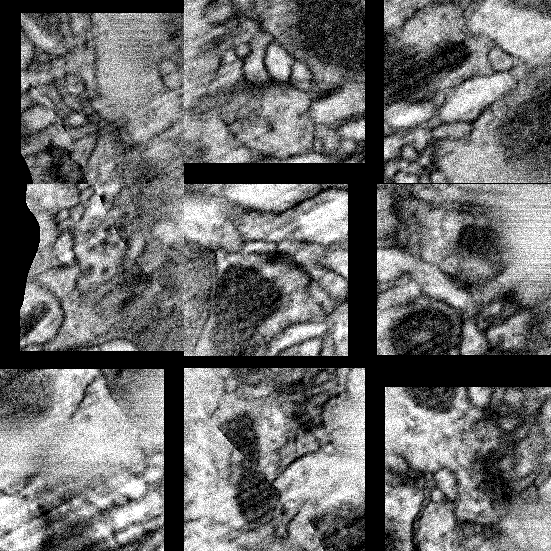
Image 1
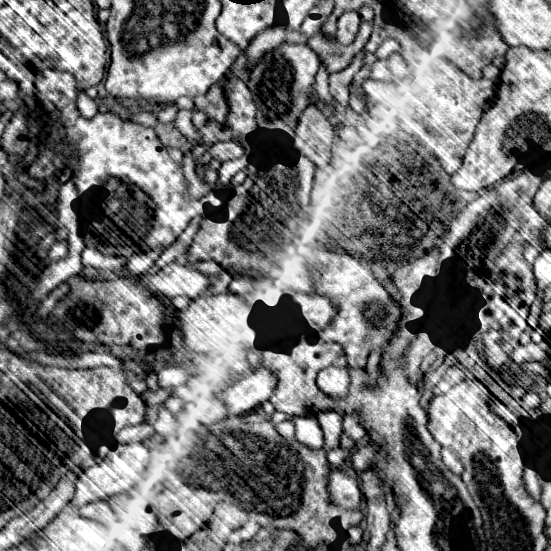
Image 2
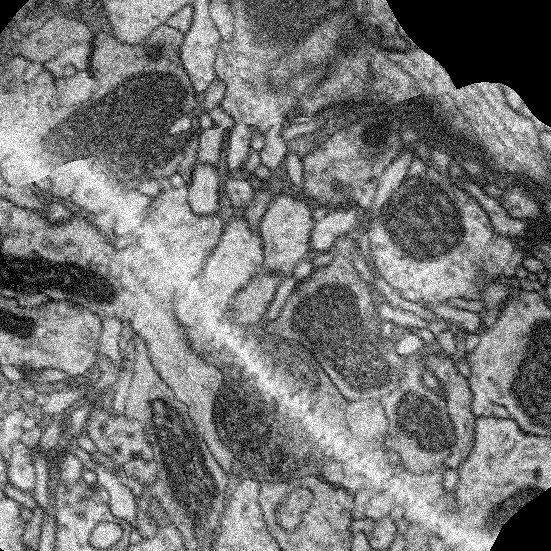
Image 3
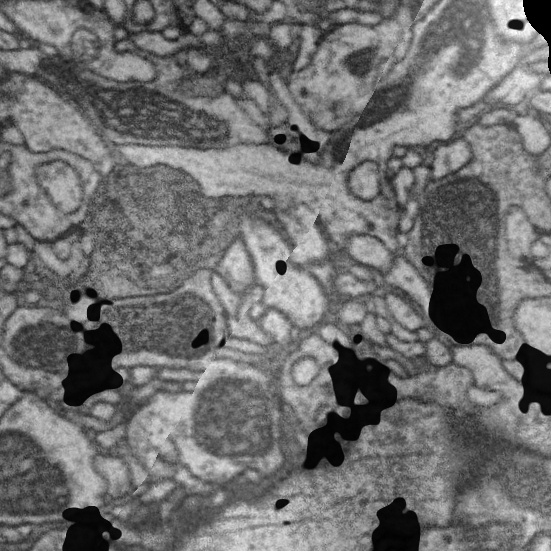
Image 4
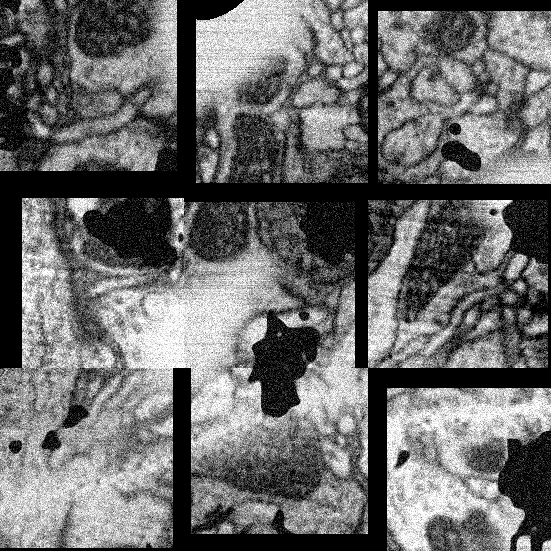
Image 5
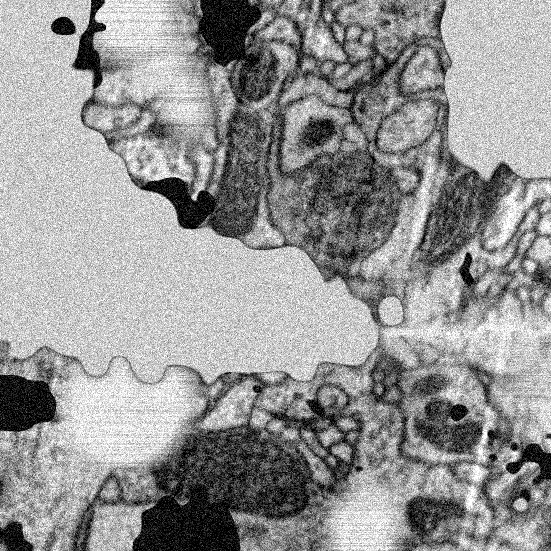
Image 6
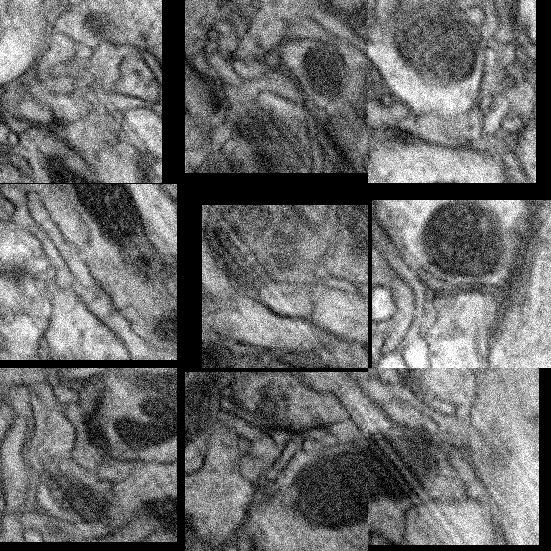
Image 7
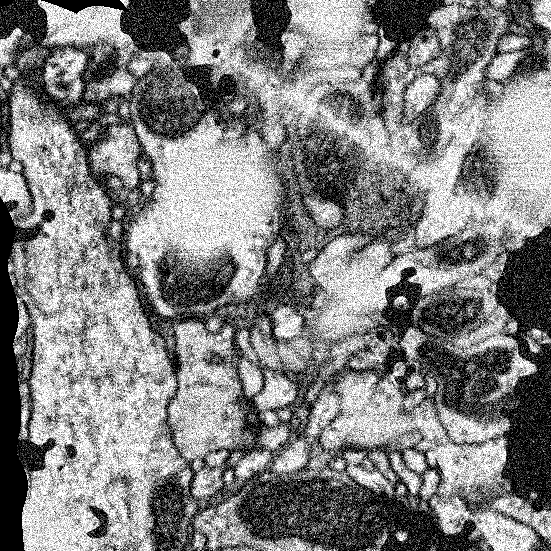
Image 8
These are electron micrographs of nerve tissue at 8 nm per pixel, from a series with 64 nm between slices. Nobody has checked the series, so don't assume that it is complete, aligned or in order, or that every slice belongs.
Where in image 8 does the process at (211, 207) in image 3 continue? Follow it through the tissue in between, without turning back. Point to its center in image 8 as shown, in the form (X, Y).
(357, 390)

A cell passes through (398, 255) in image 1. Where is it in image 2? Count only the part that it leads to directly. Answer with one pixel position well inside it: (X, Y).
(173, 280)

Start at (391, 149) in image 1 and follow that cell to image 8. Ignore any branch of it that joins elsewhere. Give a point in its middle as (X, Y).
(255, 462)

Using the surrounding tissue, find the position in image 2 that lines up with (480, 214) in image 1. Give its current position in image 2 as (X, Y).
(82, 344)

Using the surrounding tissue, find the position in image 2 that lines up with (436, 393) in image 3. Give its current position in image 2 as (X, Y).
(248, 98)

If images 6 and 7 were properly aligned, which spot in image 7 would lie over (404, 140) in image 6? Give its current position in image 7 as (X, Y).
(154, 147)

